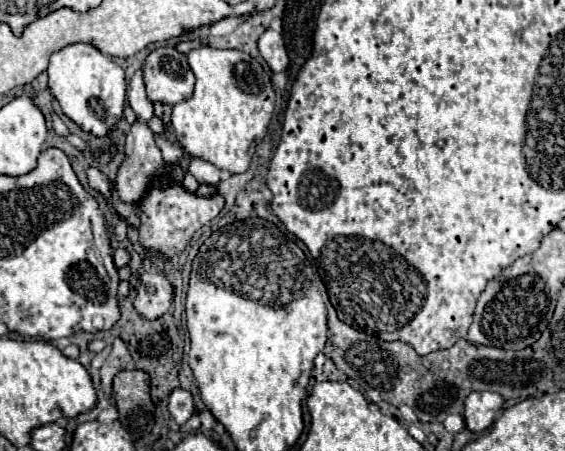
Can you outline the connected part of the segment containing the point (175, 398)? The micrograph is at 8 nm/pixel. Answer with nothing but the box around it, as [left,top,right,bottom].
[169,389,193,425]

